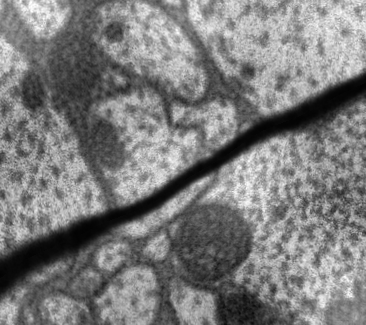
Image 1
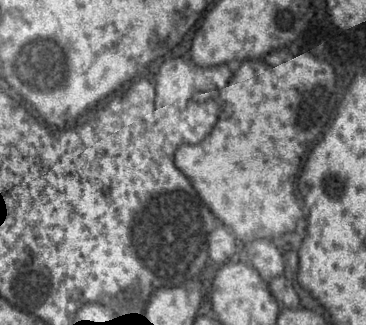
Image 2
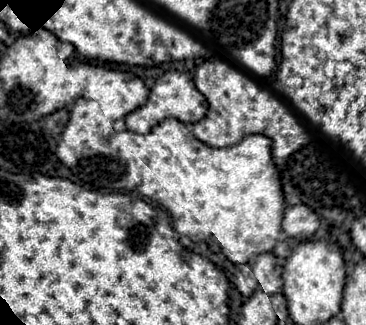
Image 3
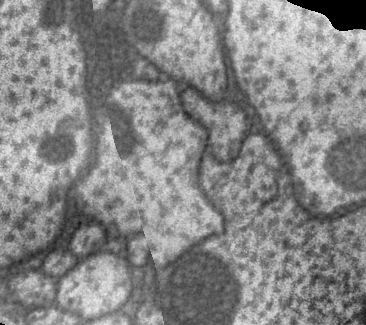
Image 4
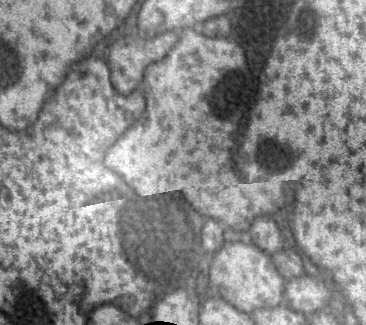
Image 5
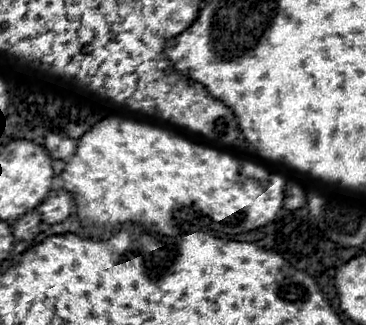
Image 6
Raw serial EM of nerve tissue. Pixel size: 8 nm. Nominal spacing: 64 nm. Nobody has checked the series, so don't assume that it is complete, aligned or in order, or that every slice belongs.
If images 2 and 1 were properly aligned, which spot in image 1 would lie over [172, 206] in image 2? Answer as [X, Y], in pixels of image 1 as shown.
[214, 220]

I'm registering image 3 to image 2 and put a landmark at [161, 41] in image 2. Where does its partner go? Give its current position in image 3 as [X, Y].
[160, 49]

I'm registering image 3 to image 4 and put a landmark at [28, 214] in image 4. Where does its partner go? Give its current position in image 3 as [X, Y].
[188, 290]

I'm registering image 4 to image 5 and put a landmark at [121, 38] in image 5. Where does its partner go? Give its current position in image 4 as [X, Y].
[237, 106]

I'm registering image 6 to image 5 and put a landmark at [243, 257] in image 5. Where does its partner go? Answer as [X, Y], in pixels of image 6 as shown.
[36, 179]

